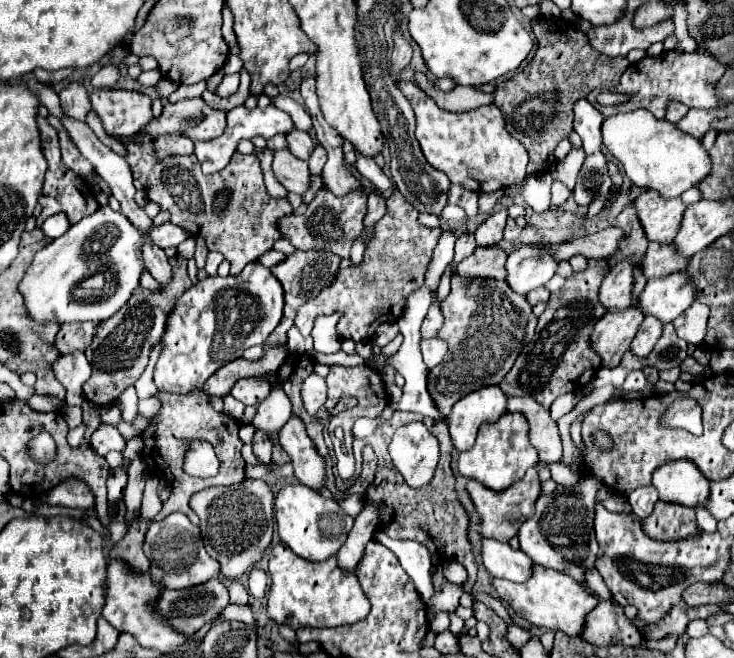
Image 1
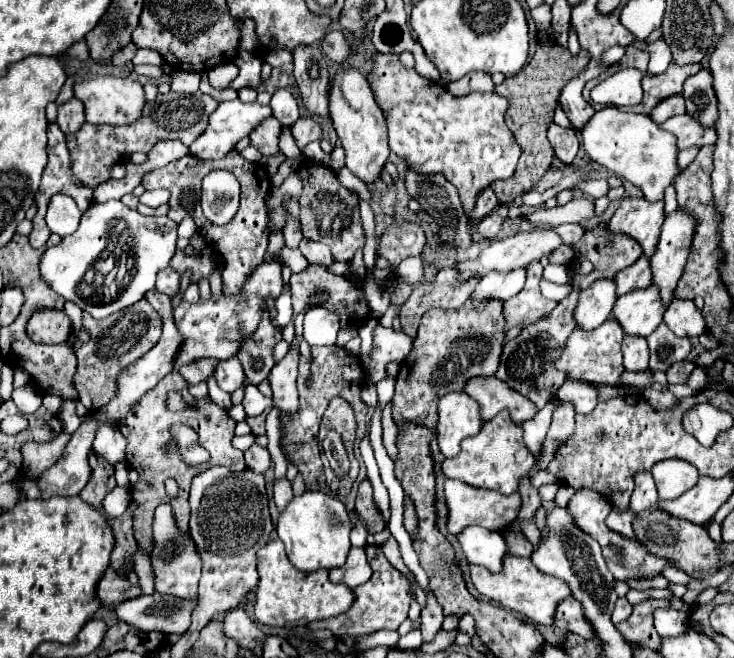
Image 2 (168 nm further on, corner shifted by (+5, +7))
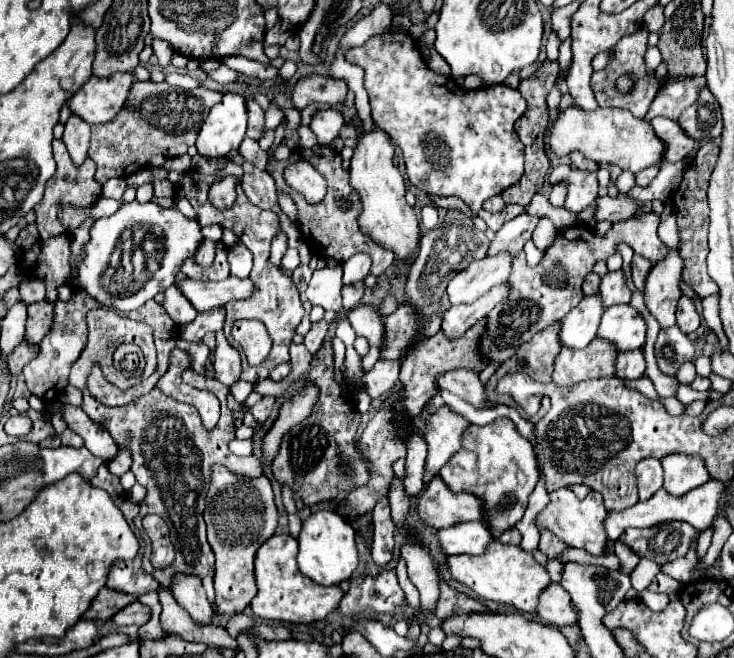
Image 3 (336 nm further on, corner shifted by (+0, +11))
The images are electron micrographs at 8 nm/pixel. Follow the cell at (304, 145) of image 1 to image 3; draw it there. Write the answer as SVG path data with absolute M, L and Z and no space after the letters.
M329 107L313 115L309 129L315 133L319 145L329 145L339 135L339 129L343 127L343 123L345 123L343 115L337 109Z

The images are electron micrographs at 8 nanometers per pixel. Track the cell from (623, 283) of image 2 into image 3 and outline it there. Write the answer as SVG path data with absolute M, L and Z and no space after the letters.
M619 269L615 273L607 273L601 281L599 293L603 295L605 305L615 305L615 303L629 303L633 291L627 287L627 277L625 271Z

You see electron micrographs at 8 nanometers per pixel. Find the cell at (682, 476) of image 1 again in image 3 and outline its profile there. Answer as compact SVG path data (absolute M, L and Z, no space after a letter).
M667 455L661 459L663 471L665 471L665 483L663 487L671 495L685 495L687 491L703 485L709 481L709 473L705 467L705 461L701 457L685 457L685 455Z

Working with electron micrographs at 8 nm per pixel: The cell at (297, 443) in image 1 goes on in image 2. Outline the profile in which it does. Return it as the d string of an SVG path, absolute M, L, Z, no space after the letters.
M290 347L286 357L274 365L274 369L268 375L270 387L274 391L274 407L286 413L294 413L298 407L298 389L296 389L296 377L298 377L298 359L300 351L296 347Z

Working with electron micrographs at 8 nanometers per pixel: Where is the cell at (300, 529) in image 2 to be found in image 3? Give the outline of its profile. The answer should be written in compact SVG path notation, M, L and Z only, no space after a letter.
M331 509L315 511L307 519L303 519L297 541L299 541L299 555L297 555L299 571L317 581L319 585L341 583L343 579L349 579L357 569L355 531L339 513Z

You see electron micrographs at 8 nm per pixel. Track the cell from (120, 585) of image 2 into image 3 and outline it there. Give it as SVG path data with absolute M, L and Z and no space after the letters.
M103 587L99 591L99 595L95 597L95 603L85 611L85 619L93 619L93 621L107 621L111 619L119 609L123 609L125 605L133 603L137 599L137 595L129 595L123 591L115 591L109 587Z

